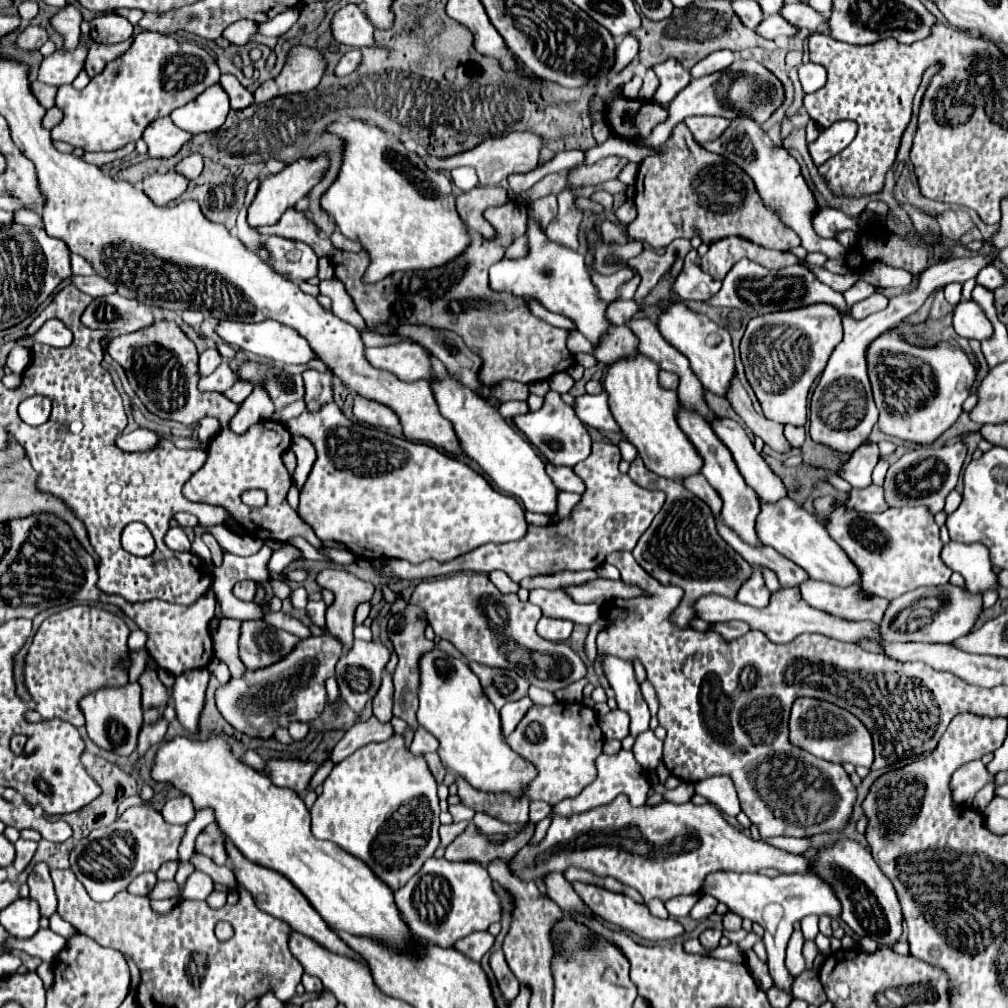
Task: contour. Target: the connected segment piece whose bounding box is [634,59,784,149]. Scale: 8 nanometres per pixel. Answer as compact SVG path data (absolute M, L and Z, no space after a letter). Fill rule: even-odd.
M738 59L724 71L718 71L718 73L712 73L712 75L706 75L700 79L692 79L690 85L684 87L672 99L666 121L656 125L646 139L634 139L634 143L638 147L658 149L660 145L664 145L668 141L668 137L672 135L672 129L690 115L720 115L726 119L732 119L738 115L750 115L758 123L764 123L780 107L782 99L784 99L782 83L764 65L760 65L758 61L752 61L752 59L750 61Z

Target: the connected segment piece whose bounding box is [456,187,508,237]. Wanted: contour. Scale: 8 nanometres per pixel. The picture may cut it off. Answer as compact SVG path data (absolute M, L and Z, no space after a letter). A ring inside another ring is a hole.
M474 187L472 191L462 193L456 199L456 209L468 229L476 229L478 233L484 233L484 237L492 237L492 227L484 221L482 213L488 207L498 207L504 203L508 203L506 189L502 189L502 187Z

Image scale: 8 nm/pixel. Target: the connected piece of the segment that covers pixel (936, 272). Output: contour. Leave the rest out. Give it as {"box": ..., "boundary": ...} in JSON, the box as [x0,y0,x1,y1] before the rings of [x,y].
{"box":[810,255,992,455],"boundary":[[[976,255],[976,257],[952,259],[948,263],[932,265],[920,275],[918,287],[914,291],[892,297],[884,311],[878,311],[862,321],[850,317],[850,311],[842,317],[844,339],[834,349],[834,353],[832,353],[832,357],[820,377],[820,383],[812,395],[812,405],[810,405],[810,437],[812,437],[812,441],[822,443],[838,453],[850,455],[868,439],[872,427],[878,421],[878,409],[874,405],[870,381],[866,375],[866,361],[864,361],[864,349],[868,349],[866,345],[870,345],[872,339],[880,337],[880,333],[888,331],[890,327],[904,321],[914,311],[918,311],[924,305],[924,301],[932,295],[934,289],[944,287],[952,281],[964,283],[964,281],[976,277],[978,271],[988,263],[992,263],[992,255]]]}

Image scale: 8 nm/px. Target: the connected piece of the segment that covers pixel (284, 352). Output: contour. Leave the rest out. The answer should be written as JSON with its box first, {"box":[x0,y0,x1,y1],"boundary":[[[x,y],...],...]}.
{"box":[216,321,314,365],"boundary":[[[220,321],[216,325],[216,333],[230,345],[236,345],[242,351],[250,351],[254,355],[278,361],[278,363],[288,363],[288,365],[304,365],[308,363],[314,353],[310,345],[300,337],[298,331],[278,323],[278,321],[260,321],[260,323],[234,323],[234,321]]]}

